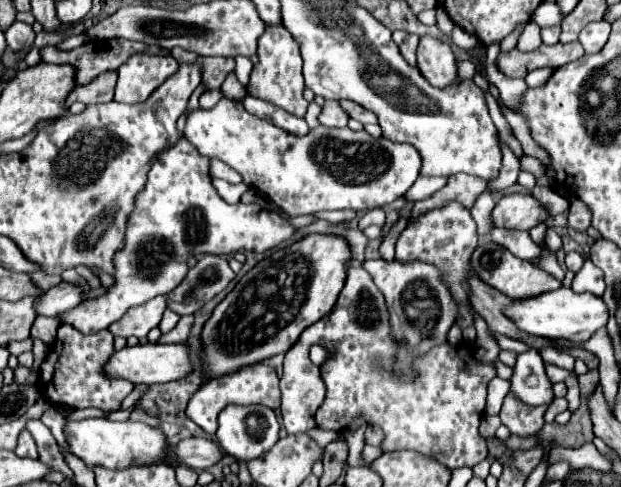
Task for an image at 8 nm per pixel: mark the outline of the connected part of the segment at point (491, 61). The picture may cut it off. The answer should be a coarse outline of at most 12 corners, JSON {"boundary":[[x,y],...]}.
{"boundary":[[499,43],[487,47],[487,75],[505,107],[515,109],[527,91],[523,79],[509,79],[495,67]]}

